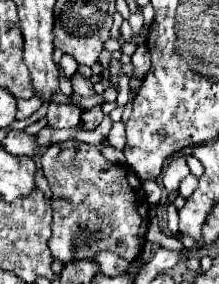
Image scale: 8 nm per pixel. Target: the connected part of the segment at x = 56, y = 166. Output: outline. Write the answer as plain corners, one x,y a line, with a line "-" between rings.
66,140
60,144
52,144
42,152
40,168
52,190
50,202
54,208
54,220
52,220
52,238
48,240
48,246
56,260
60,260
62,264
82,258
92,260
92,256
96,256
100,250
112,250
124,260
134,260
140,254
148,230
148,204
144,202
140,178
136,178
136,174
132,174
128,166
108,162
96,146

